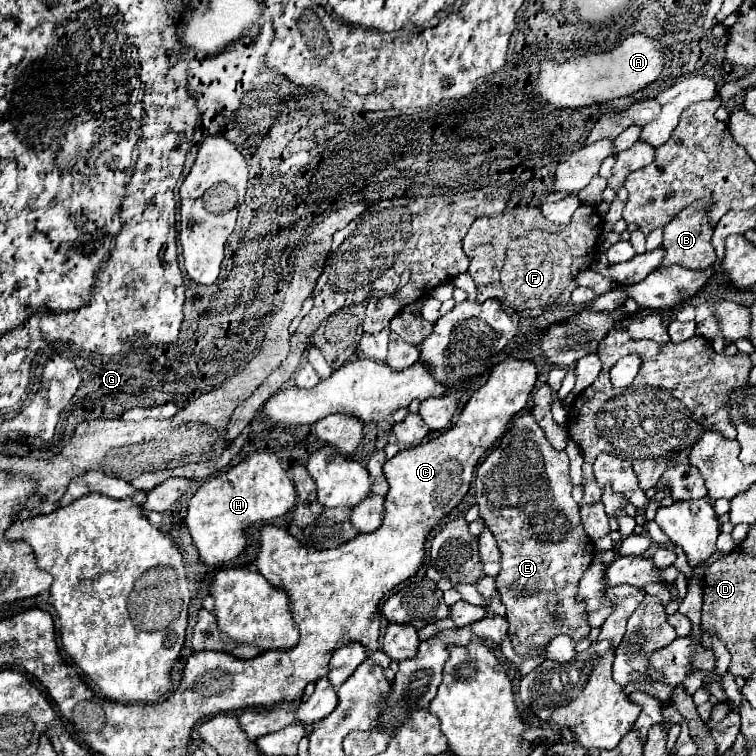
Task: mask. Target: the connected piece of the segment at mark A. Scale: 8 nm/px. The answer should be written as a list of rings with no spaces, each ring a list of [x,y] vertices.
[[[644,33],[630,35],[622,41],[620,47],[614,47],[606,53],[590,53],[578,59],[568,59],[564,63],[544,61],[540,65],[534,91],[538,97],[548,101],[552,107],[562,109],[584,109],[596,103],[606,103],[618,97],[628,97],[650,83],[654,83],[664,67],[666,53],[664,47]]]

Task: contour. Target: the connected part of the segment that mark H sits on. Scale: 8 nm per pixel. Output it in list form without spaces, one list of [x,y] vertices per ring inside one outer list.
[[[256,451],[234,469],[218,473],[202,483],[188,503],[186,525],[198,549],[200,561],[214,567],[244,553],[250,527],[260,527],[274,517],[286,515],[296,505],[296,491],[282,463],[270,451]]]

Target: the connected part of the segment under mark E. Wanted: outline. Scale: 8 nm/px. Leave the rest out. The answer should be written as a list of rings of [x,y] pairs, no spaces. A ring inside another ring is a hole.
[[[532,413],[516,417],[512,427],[500,439],[498,447],[478,467],[474,489],[480,507],[480,517],[486,521],[486,527],[496,537],[498,547],[502,551],[502,573],[496,577],[496,583],[502,595],[502,603],[508,609],[506,621],[510,641],[514,645],[514,651],[524,659],[520,671],[522,675],[526,675],[544,661],[546,645],[556,635],[568,635],[574,639],[574,643],[588,637],[592,627],[588,625],[586,605],[576,601],[576,593],[582,573],[594,559],[594,543],[586,535],[580,523],[578,503],[572,499],[568,455],[566,451],[556,451],[548,443],[542,427],[536,423]],[[532,647],[540,647],[540,653],[532,655]]]

